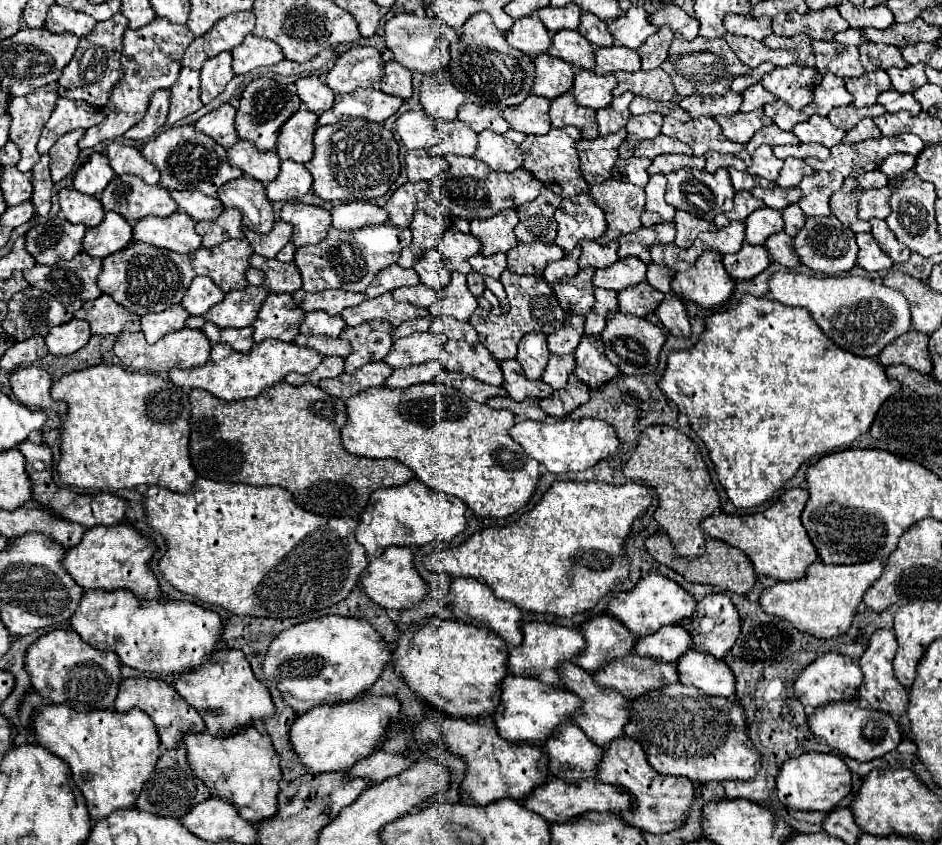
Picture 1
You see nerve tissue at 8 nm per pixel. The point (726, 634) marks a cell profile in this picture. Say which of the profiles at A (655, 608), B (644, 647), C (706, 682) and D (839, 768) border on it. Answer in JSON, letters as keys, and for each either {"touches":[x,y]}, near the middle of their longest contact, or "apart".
{"A":{"touches":[692,613]},"B":{"touches":[688,632]},"C":{"touches":[706,653]},"D":"apart"}

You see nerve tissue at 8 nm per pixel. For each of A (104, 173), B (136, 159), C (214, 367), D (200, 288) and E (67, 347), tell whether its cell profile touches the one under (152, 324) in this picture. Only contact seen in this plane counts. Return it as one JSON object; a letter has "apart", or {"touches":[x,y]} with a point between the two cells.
{"A":"apart","B":"apart","C":"apart","D":{"touches":[185,308]},"E":"apart"}

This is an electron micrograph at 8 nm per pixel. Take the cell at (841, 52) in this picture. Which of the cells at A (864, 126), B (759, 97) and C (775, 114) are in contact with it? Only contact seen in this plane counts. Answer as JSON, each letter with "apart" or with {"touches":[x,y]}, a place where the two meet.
{"A":"apart","B":"apart","C":"apart"}

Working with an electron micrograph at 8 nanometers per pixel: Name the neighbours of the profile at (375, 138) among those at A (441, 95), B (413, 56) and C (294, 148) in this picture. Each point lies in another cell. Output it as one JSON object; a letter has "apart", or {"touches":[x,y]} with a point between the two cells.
{"A":"apart","B":"apart","C":{"touches":[312,145]}}

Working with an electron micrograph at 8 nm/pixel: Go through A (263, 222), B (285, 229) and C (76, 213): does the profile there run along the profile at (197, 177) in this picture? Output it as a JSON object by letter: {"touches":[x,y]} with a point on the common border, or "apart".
{"A":{"touches":[225,183]},"B":"apart","C":"apart"}

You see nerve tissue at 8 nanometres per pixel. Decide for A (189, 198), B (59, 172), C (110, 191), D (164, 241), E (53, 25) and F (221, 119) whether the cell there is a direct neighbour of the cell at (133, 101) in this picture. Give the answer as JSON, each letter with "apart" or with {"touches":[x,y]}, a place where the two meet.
{"A":"apart","B":{"touches":[79,140]},"C":"apart","D":"apart","E":"apart","F":"apart"}

